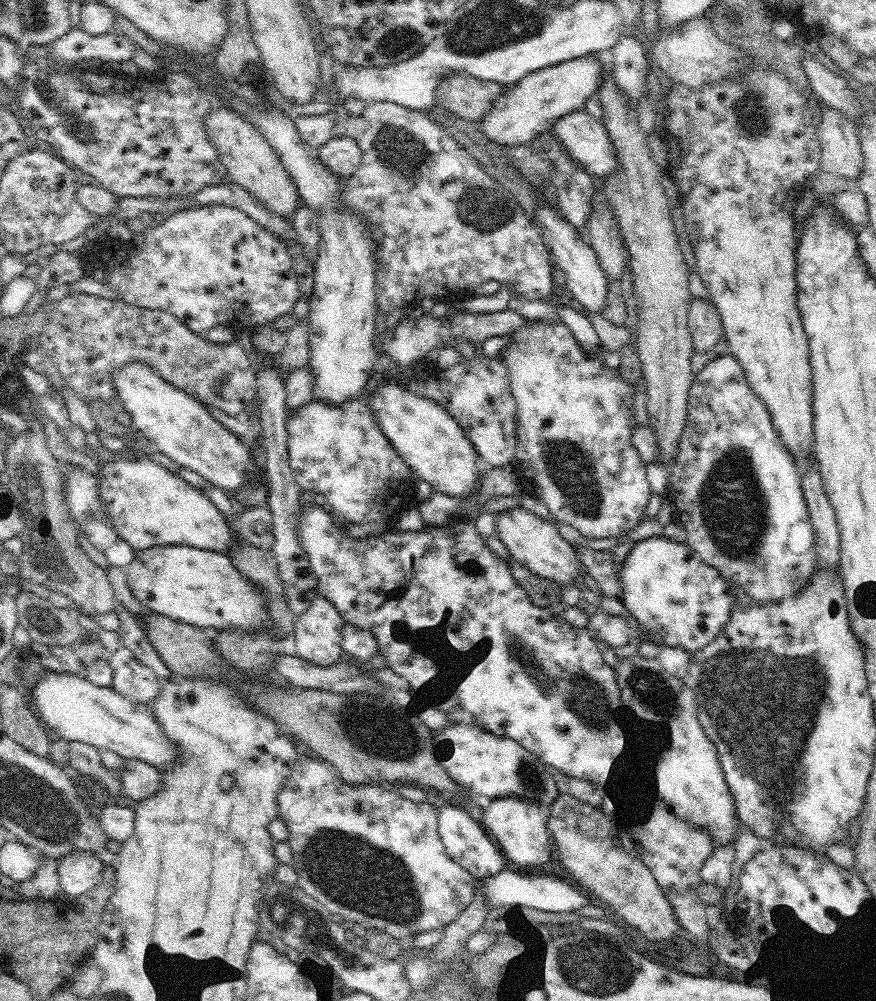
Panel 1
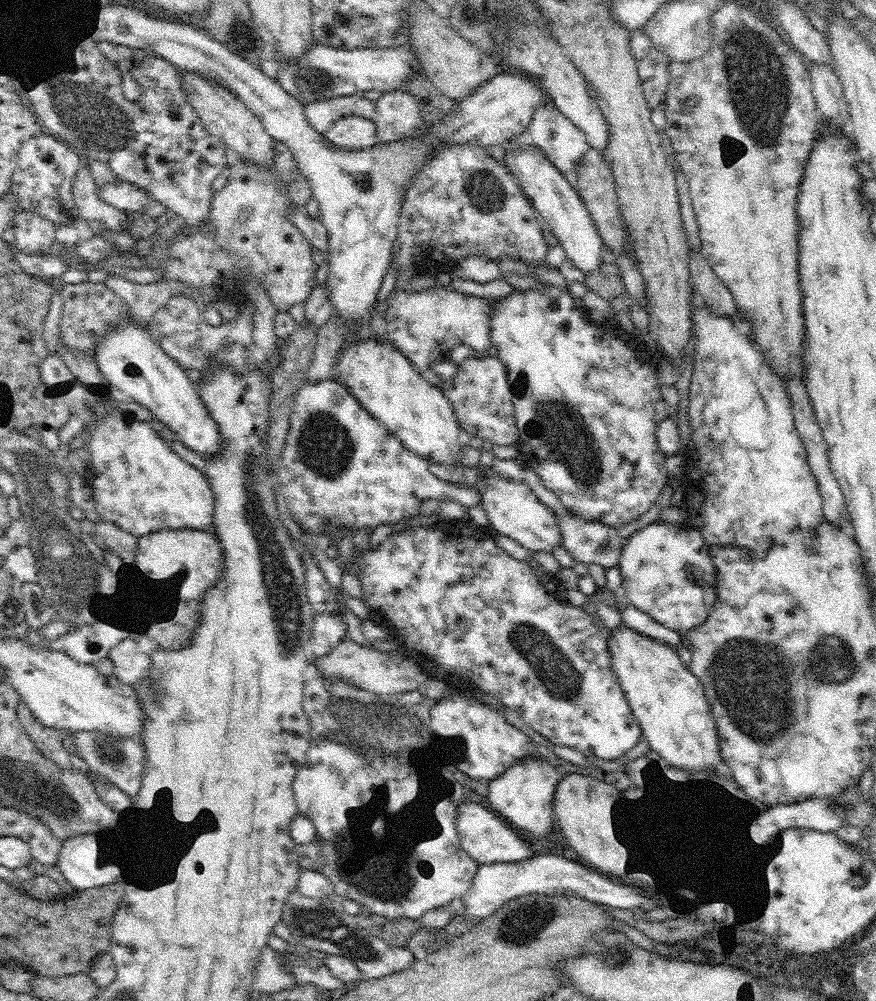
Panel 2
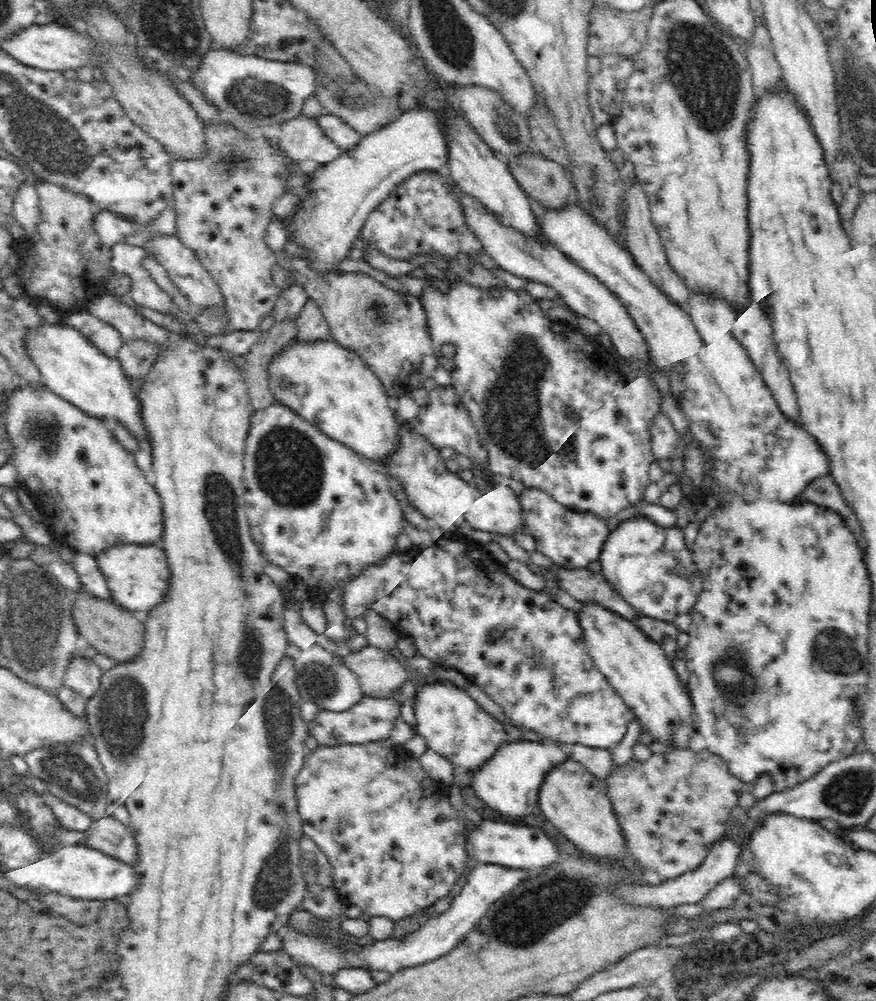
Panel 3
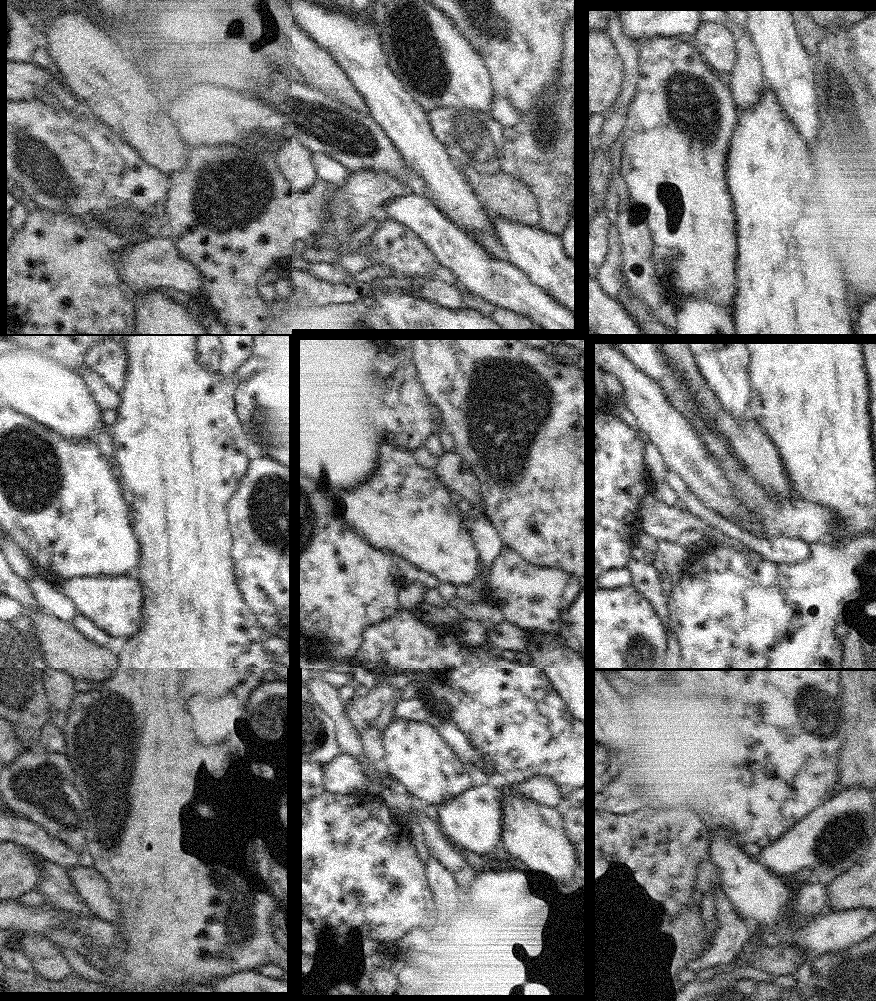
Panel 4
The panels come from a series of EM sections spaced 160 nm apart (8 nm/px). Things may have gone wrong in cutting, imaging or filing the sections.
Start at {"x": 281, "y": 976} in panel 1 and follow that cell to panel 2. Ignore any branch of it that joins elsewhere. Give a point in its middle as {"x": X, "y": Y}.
{"x": 269, "y": 978}

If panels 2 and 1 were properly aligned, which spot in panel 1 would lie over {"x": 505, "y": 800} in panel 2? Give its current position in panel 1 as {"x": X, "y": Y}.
{"x": 497, "y": 813}

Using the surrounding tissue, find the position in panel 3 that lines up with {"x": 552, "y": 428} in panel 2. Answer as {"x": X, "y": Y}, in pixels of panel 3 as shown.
{"x": 512, "y": 443}

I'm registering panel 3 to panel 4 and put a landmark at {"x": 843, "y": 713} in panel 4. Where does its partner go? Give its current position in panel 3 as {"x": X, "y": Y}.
{"x": 867, "y": 652}

